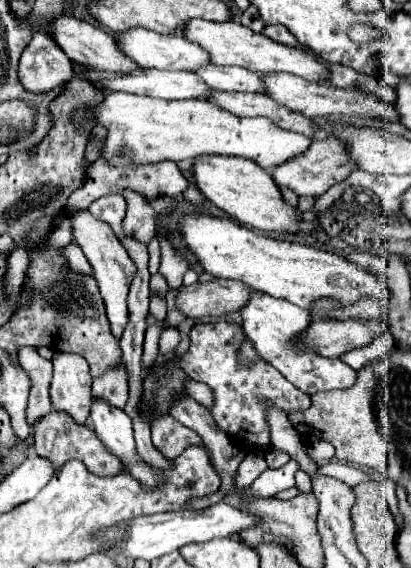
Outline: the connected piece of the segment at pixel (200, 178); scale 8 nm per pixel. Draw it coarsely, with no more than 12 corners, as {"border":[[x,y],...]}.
{"border":[[199,156],[193,178],[261,232],[301,234],[299,210],[253,160]]}

